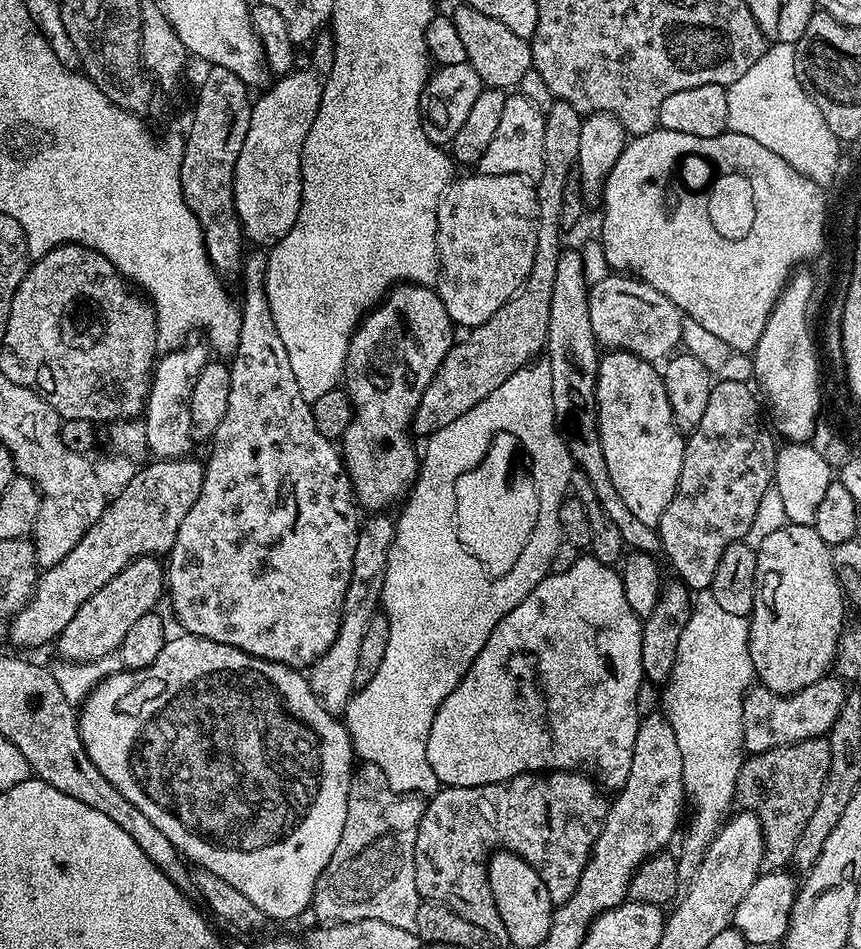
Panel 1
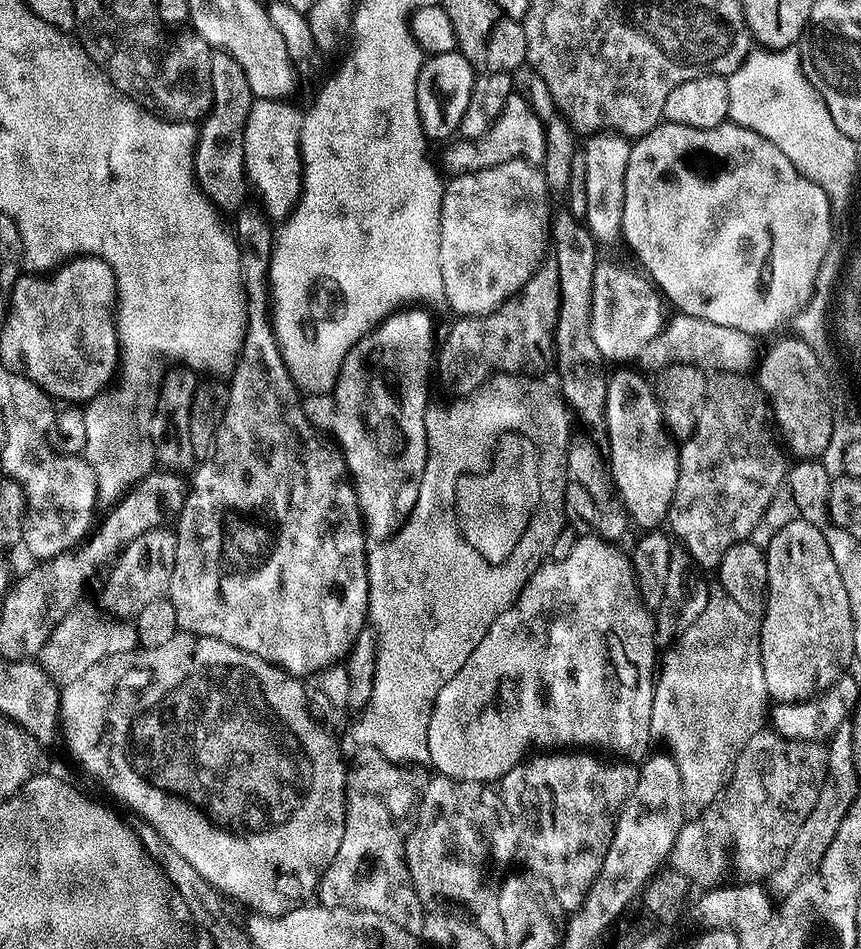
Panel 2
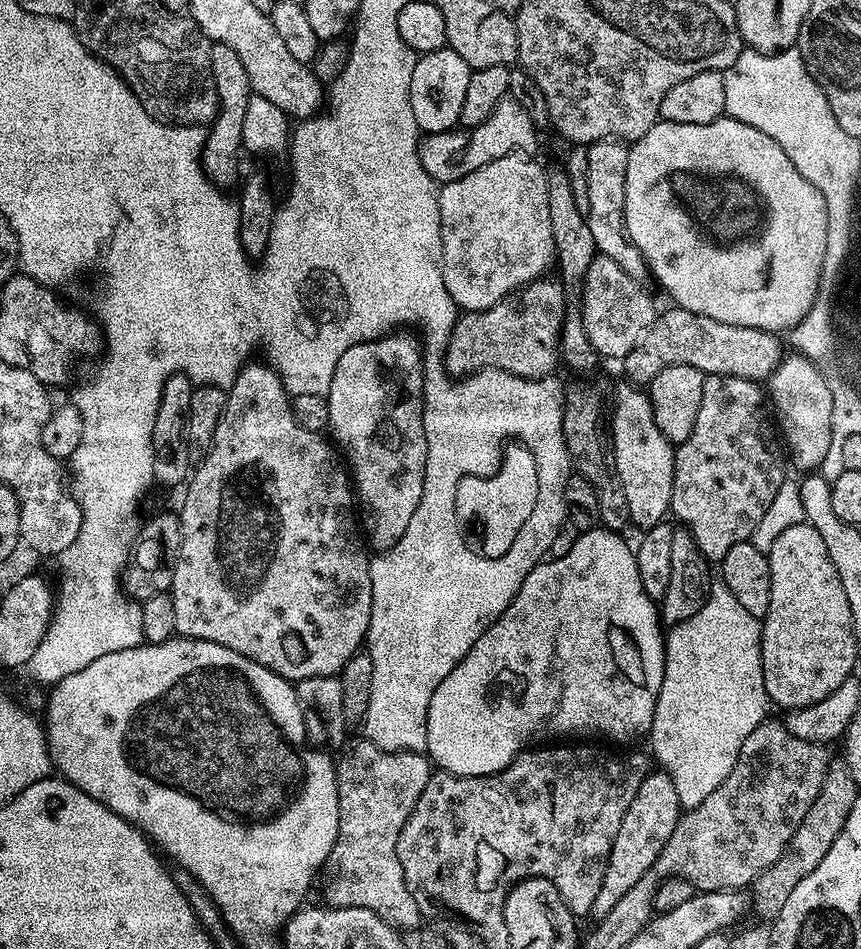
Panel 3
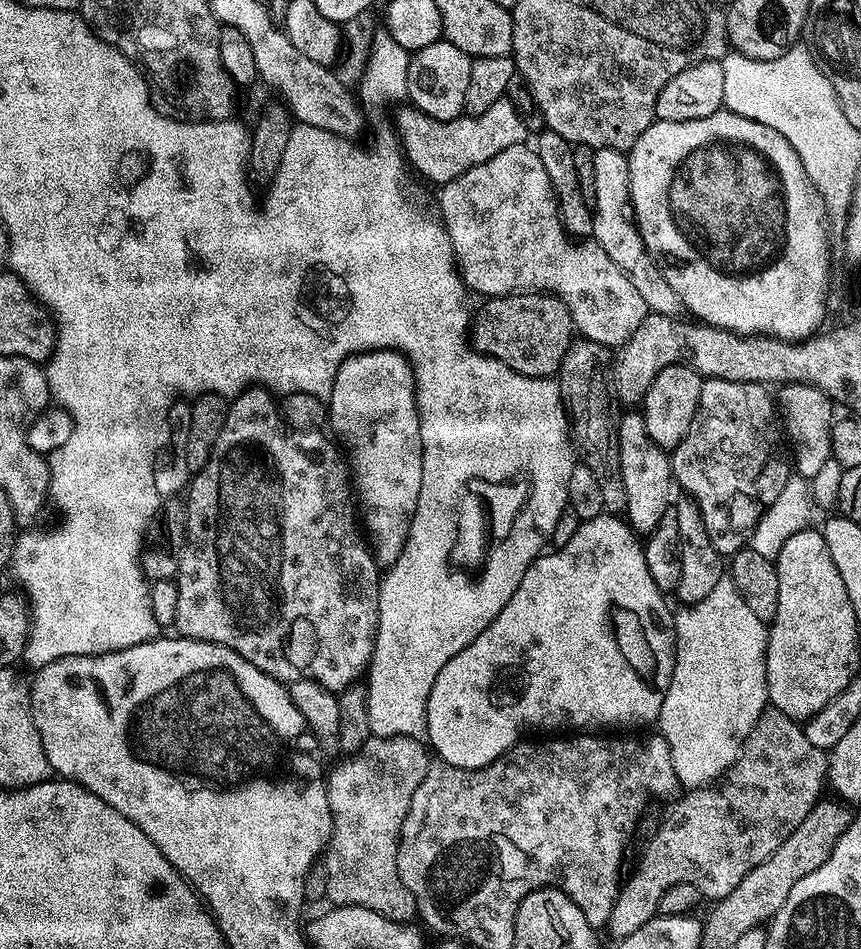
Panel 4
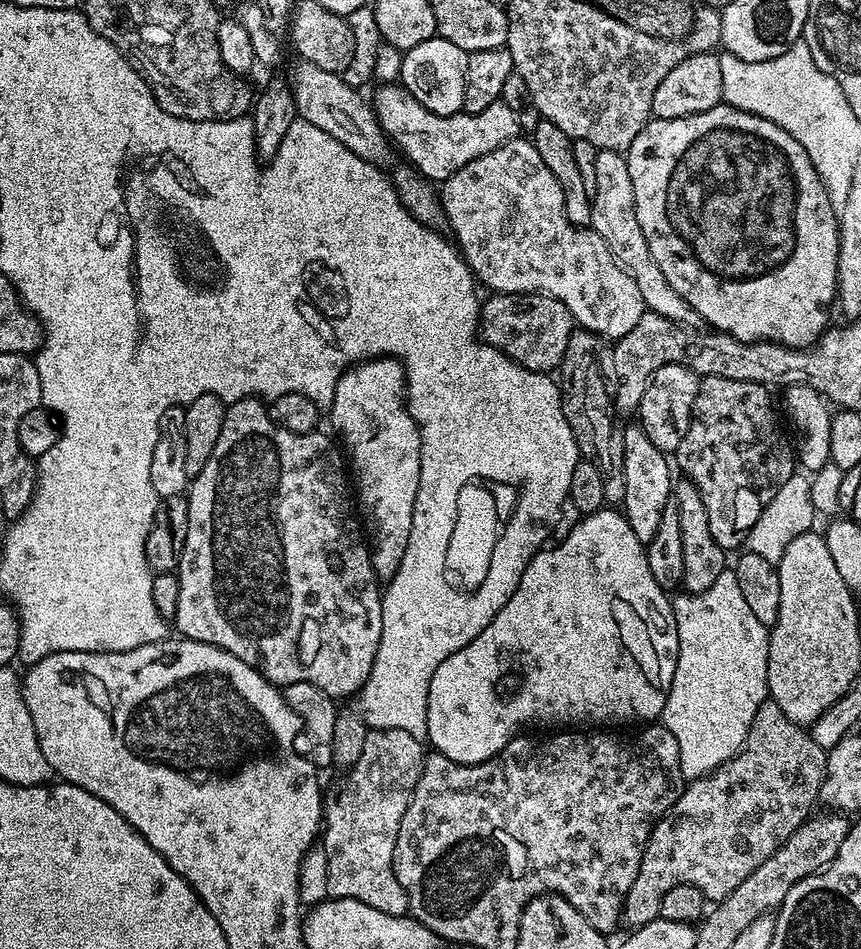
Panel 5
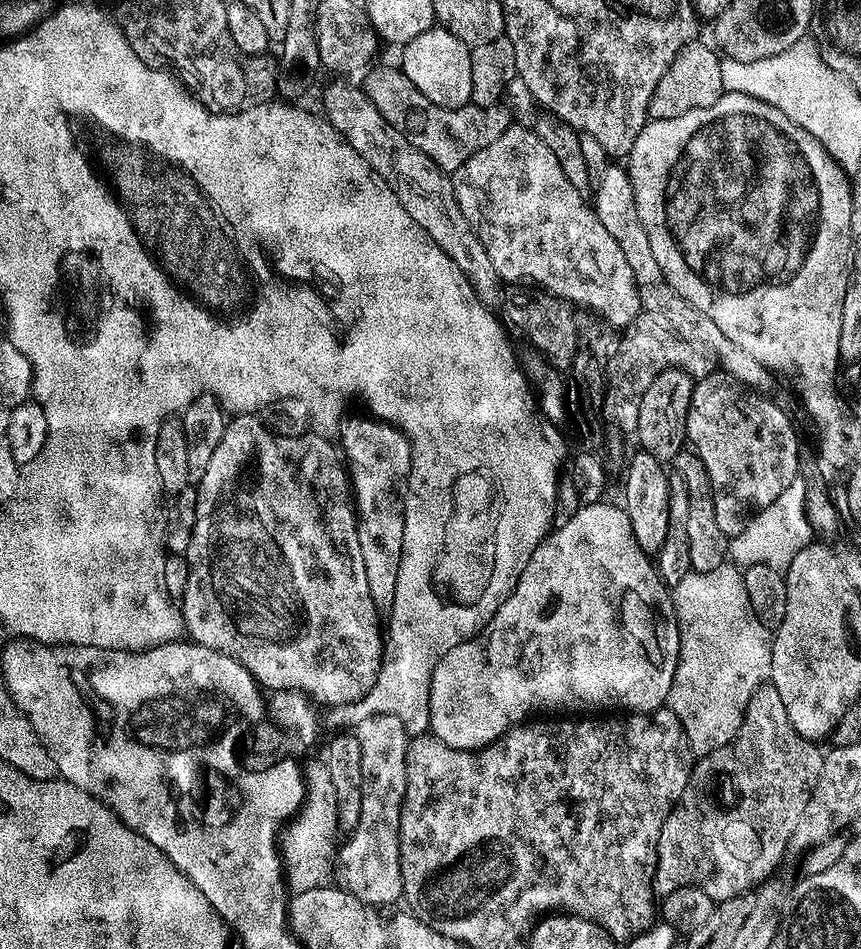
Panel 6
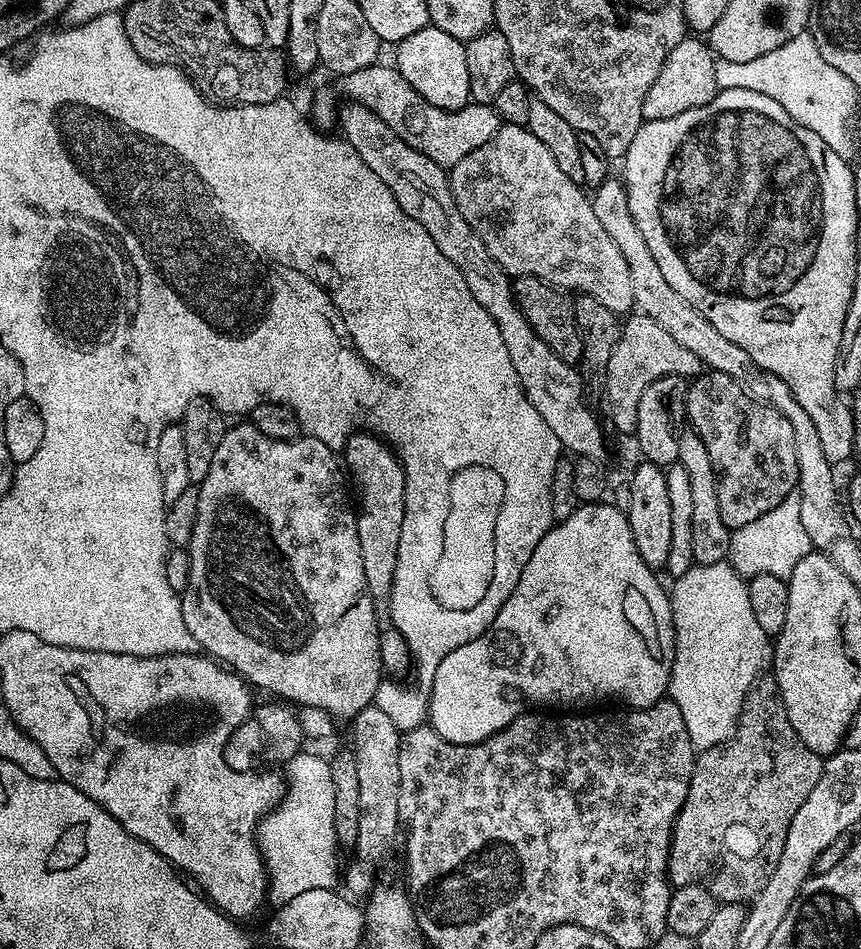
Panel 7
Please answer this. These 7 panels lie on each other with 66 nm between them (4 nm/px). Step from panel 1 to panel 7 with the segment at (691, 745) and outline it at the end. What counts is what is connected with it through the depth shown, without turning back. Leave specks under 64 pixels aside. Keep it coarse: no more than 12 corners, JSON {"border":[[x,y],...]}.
{"border":[[731,564],[670,588],[667,695],[693,749],[736,735],[774,644]]}

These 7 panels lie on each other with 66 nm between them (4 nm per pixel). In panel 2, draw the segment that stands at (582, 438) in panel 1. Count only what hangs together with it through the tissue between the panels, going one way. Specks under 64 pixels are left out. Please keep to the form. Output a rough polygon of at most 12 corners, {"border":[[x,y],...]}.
{"border":[[579,215],[550,220],[558,266],[561,397],[603,425],[608,376],[594,346],[598,245]]}

